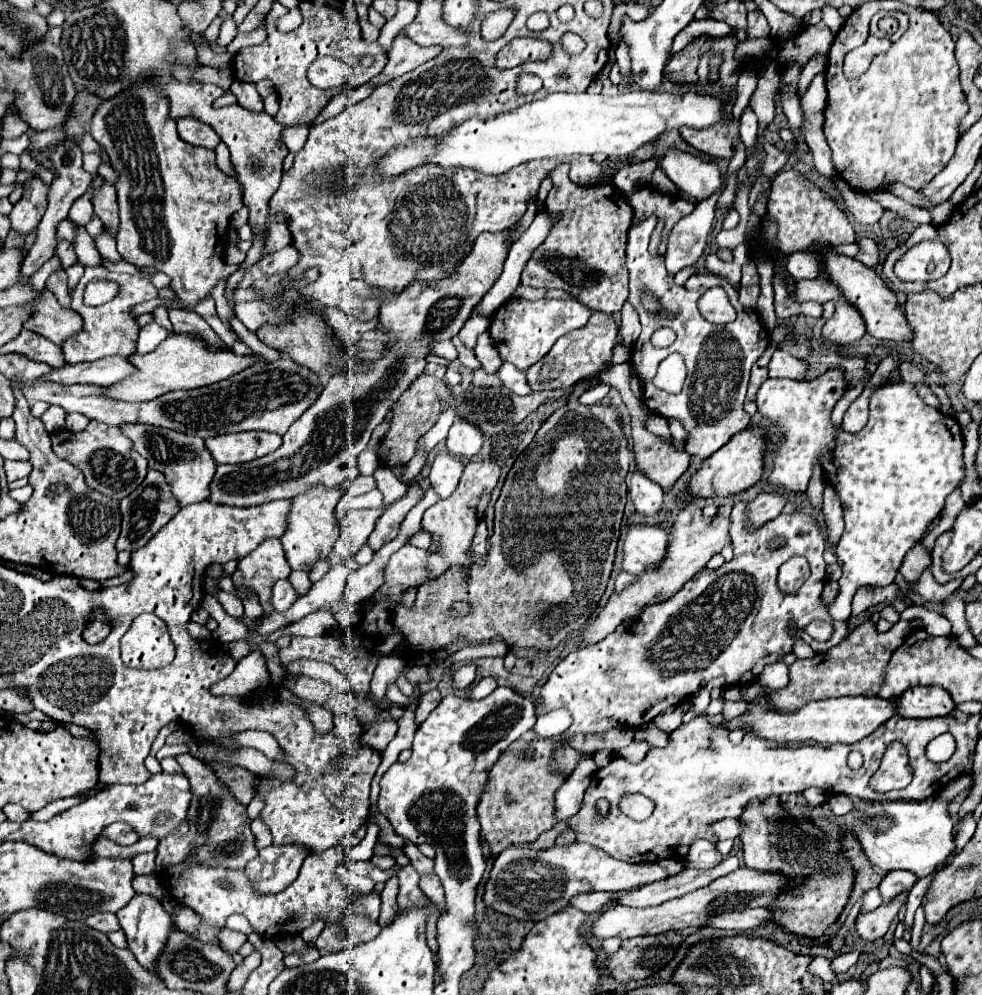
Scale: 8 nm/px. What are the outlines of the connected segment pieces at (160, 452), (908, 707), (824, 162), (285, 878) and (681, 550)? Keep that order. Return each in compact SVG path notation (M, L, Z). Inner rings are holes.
M125 423L119 429L123 431L123 435L127 435L127 439L131 439L135 451L139 451L139 455L149 461L151 469L165 473L165 479L171 483L173 495L181 503L181 507L205 501L209 497L209 483L215 475L217 465L209 455L203 439L183 435L179 431L163 431L161 427L151 427L143 423Z
M913 687L895 705L901 717L945 717L955 709L955 701L943 687Z
M817 73L813 81L809 83L807 91L799 97L801 101L801 111L803 111L803 125L799 127L799 133L807 141L813 159L815 159L815 169L823 177L833 177L835 167L831 163L831 150L825 137L823 137L823 111L825 111L825 75Z
M271 845L247 863L245 875L261 895L275 895L295 881L307 851L299 845Z
M689 503L673 523L671 543L669 543L665 561L659 567L649 567L633 585L627 585L621 595L611 595L607 605L605 605L605 609L597 615L595 621L591 621L587 625L583 641L579 645L589 645L589 643L601 641L609 633L613 633L619 623L623 623L629 617L635 617L641 607L651 605L655 601L665 601L671 595L675 595L685 585L687 579L691 579L697 571L701 571L709 563L709 559L713 555L721 553L721 549L731 543L729 527L731 527L731 519L729 517L721 517L721 515L705 517L703 511L697 505Z

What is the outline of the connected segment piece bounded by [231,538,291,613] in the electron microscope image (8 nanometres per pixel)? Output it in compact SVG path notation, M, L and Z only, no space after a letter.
M270 538L237 563L237 571L231 575L231 579L235 585L257 593L265 613L273 613L271 605L267 603L271 597L271 583L275 583L275 579L289 577L289 571L291 567L283 555L280 539Z

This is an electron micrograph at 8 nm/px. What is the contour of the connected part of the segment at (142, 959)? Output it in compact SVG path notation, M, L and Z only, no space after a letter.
M137 893L127 907L117 911L117 917L127 935L127 945L135 953L137 961L149 971L155 971L153 963L171 929L171 917L163 909L161 901L153 895Z

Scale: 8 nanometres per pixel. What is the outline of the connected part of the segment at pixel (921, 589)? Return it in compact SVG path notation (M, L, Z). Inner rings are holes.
M931 565L919 575L917 581L913 581L909 585L911 595L921 597L923 603L941 603L943 599L947 599L955 589L959 589L963 583L963 579L951 579L947 583L937 583L935 577L931 575Z

